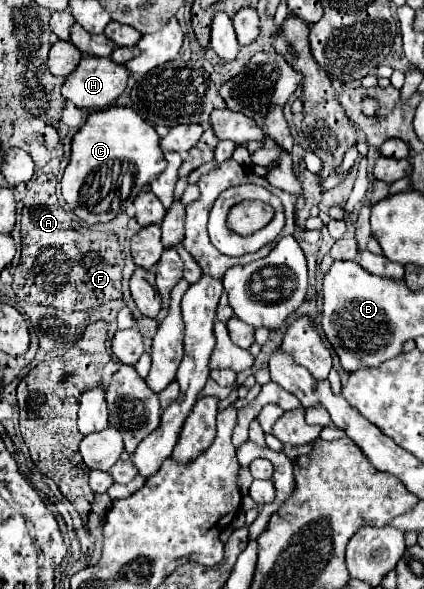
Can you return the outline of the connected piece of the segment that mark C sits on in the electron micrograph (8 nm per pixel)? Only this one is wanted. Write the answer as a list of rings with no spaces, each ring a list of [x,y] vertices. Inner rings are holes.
[[[109,107],[95,111],[75,133],[71,161],[65,167],[61,185],[63,199],[85,223],[107,223],[135,199],[149,179],[167,167],[159,147],[157,131],[129,107]]]

